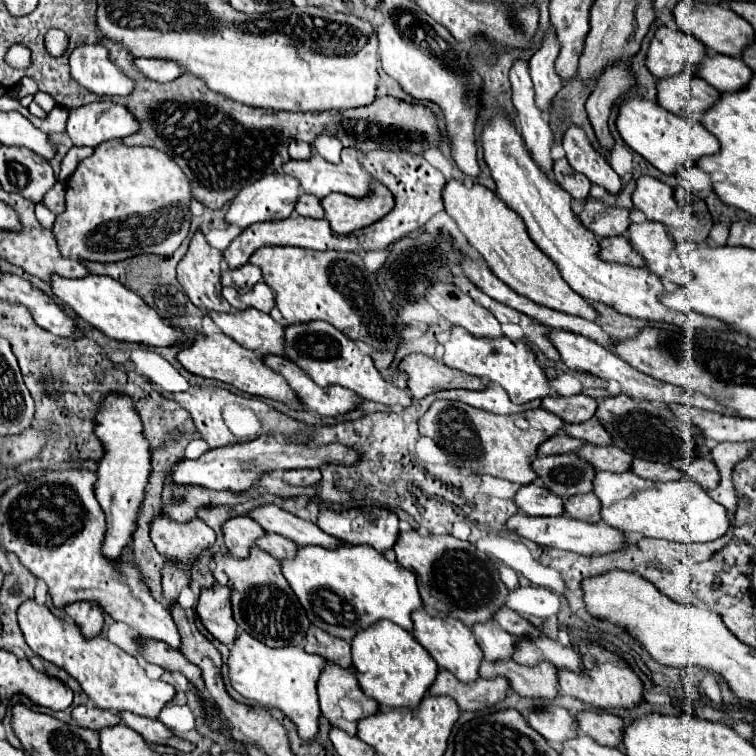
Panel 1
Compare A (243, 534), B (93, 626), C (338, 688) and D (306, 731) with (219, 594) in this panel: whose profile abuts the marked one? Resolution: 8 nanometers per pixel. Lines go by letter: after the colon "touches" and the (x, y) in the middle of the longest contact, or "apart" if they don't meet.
A: apart
B: apart
C: apart
D: touches (234, 638)

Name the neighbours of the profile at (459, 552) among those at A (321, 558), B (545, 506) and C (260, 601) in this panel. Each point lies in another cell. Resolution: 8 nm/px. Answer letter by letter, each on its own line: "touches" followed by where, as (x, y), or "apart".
A: touches (412, 573)
B: apart
C: apart

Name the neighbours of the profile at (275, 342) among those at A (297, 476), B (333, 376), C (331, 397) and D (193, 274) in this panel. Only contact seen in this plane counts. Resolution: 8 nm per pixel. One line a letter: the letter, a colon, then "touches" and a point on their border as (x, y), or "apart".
A: apart
B: touches (284, 342)
C: touches (275, 355)
D: touches (221, 312)

